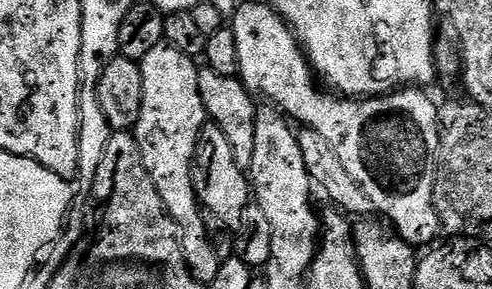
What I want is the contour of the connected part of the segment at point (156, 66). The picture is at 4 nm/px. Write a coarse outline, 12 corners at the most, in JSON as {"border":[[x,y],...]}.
{"border":[[144,54],[136,129],[185,239],[202,236],[198,139],[208,123],[195,57]]}

